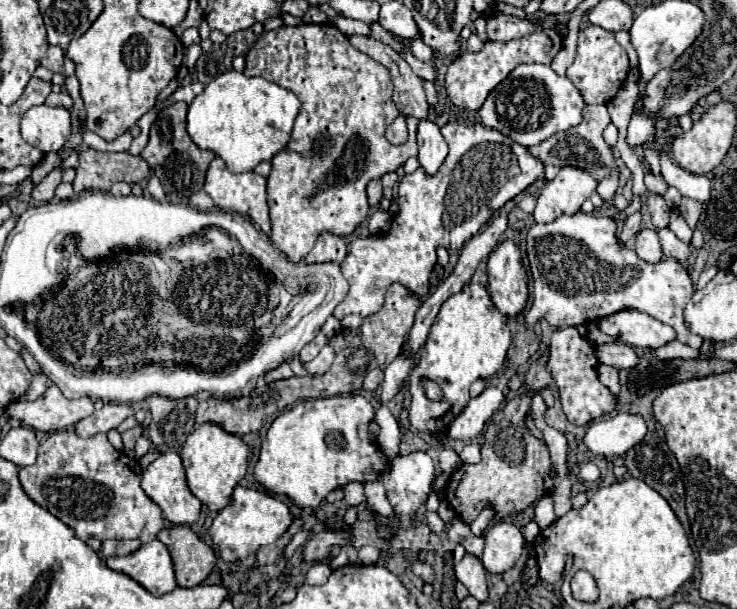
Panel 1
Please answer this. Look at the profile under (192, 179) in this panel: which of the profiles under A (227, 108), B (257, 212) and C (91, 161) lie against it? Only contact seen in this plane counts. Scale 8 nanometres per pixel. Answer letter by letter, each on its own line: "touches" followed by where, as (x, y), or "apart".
A: touches (192, 139)
B: touches (206, 172)
C: touches (146, 163)

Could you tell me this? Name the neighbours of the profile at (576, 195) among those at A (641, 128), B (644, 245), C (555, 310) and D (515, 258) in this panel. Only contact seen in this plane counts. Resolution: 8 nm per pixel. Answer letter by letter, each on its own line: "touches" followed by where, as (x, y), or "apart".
A: apart
B: apart
C: touches (556, 218)
D: apart

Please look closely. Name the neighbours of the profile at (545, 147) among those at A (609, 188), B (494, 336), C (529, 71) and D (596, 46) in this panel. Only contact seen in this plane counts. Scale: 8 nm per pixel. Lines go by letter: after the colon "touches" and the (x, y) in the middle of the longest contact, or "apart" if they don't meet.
A: touches (607, 176)
B: apart
C: touches (562, 130)
D: touches (597, 104)

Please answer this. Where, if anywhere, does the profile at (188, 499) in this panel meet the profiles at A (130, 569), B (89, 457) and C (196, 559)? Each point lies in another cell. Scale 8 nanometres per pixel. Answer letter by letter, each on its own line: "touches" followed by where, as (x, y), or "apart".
A: apart
B: touches (150, 498)
C: touches (181, 525)

